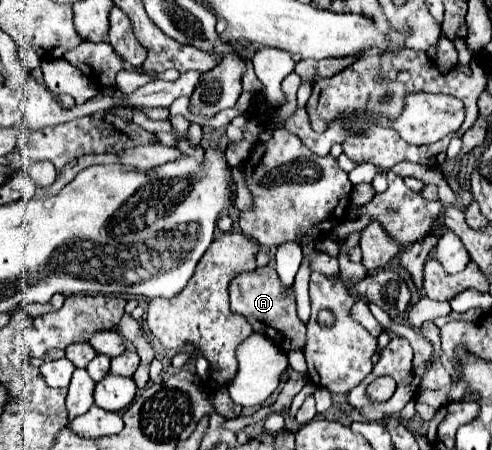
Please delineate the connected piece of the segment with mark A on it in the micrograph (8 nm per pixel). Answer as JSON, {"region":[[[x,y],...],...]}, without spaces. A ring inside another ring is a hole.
{"region":[[[270,266],[256,268],[252,272],[240,272],[230,282],[230,308],[234,314],[240,314],[250,320],[254,332],[268,336],[282,352],[304,350],[306,346],[306,326],[296,314],[296,296],[294,288],[284,288],[276,270]]]}

